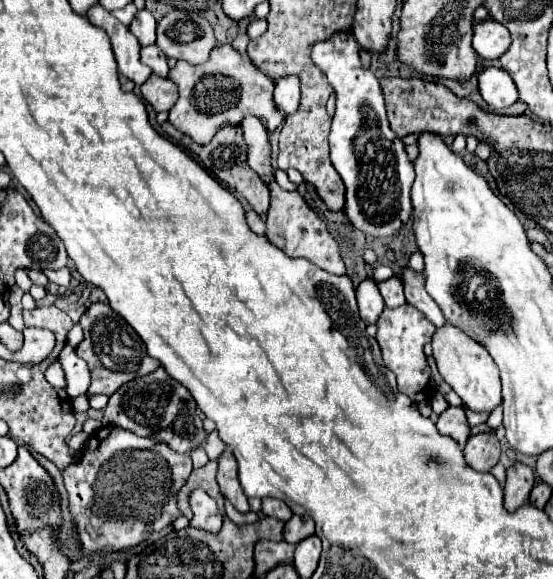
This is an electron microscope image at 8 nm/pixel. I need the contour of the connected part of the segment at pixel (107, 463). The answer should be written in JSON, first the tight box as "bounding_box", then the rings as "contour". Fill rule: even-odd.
{"bounding_box":[62,427,194,555],"contour":[[[104,427],[90,435],[82,459],[62,471],[64,485],[70,493],[70,513],[80,533],[82,553],[106,555],[112,551],[128,551],[154,531],[168,527],[180,511],[176,507],[176,493],[190,477],[194,465],[190,455],[182,455],[168,447],[168,443],[154,441],[152,437],[138,437],[122,427]]]}

